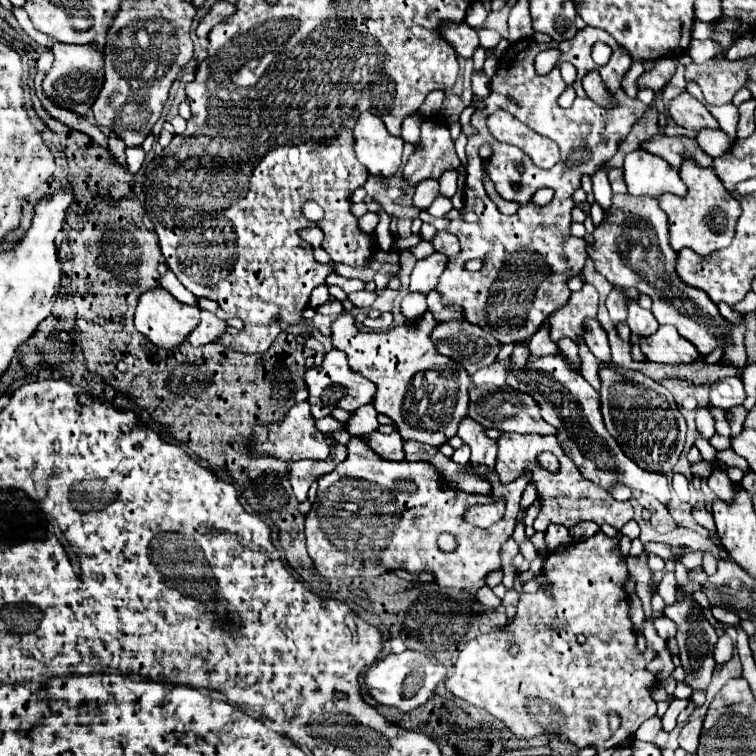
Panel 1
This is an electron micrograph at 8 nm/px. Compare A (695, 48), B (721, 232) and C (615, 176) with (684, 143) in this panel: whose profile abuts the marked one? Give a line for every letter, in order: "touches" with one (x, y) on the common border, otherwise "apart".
A: apart
B: touches (695, 163)
C: apart

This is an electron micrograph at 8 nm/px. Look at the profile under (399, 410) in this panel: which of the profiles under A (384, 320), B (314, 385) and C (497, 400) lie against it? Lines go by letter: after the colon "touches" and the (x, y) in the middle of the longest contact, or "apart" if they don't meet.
A: touches (378, 330)
B: touches (357, 372)
C: touches (468, 400)

